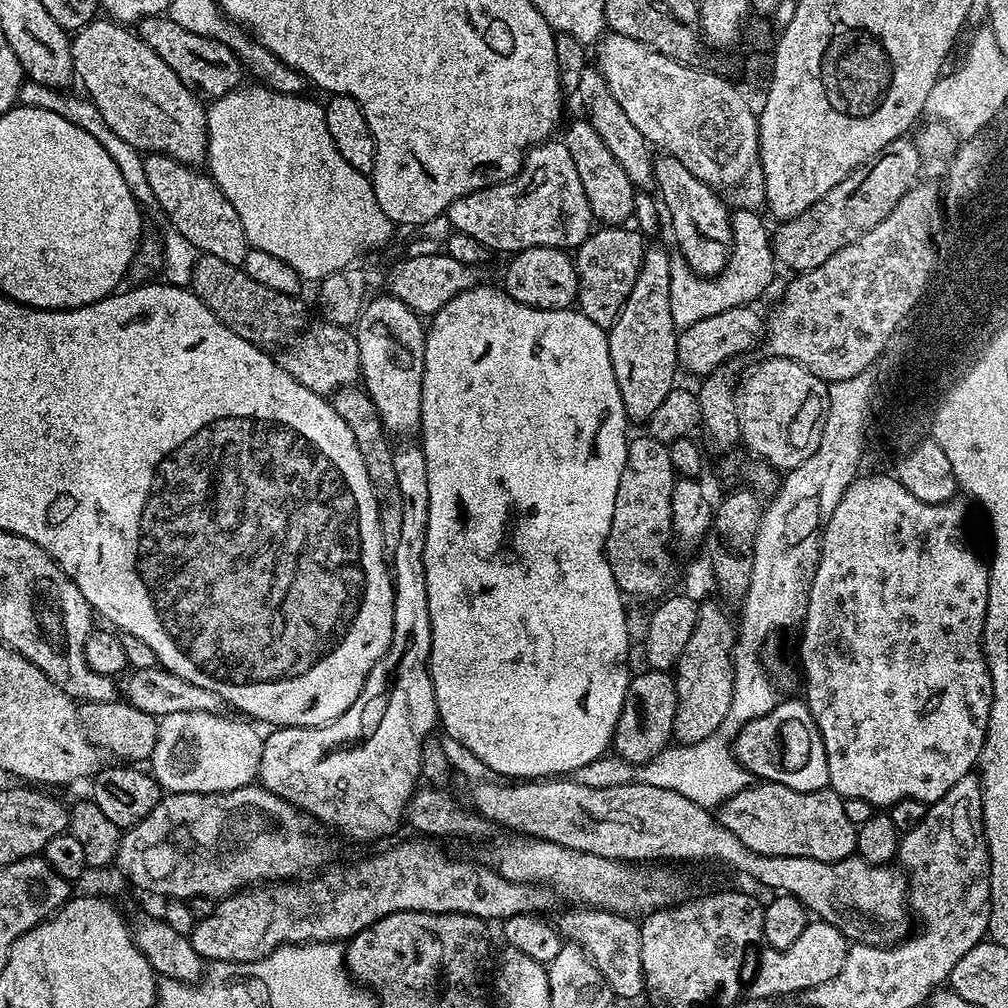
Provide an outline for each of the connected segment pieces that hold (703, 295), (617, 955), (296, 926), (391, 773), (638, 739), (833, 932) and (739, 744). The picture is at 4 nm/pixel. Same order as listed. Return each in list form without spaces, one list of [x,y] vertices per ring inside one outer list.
[[[735,209],[730,216],[732,250],[727,266],[716,276],[704,277],[693,271],[684,256],[671,255],[670,316],[677,329],[683,330],[694,322],[713,317],[724,310],[745,307],[755,303],[771,284],[776,267],[769,229],[755,209]]]
[[[576,906],[569,912],[564,912],[558,920],[560,935],[565,941],[579,944],[584,949],[584,953],[598,966],[602,978],[612,987],[613,997],[628,1000],[631,996],[644,996],[644,975],[642,974],[642,934],[640,925],[633,917],[623,916],[617,912],[608,912],[604,908],[594,908],[591,906]]]
[[[412,839],[416,840],[408,840],[405,844],[396,844],[393,848],[388,848],[385,852],[378,853],[377,856],[368,856],[365,860],[358,861],[357,864],[344,864],[341,868],[328,866],[323,870],[317,871],[315,874],[309,875],[307,878],[294,879],[287,882],[264,882],[259,886],[242,888],[239,892],[232,893],[231,896],[223,897],[217,903],[216,909],[209,917],[197,920],[196,925],[192,927],[190,939],[194,950],[205,962],[215,962],[217,960],[221,960],[222,962],[254,962],[258,958],[270,954],[274,949],[281,948],[283,944],[317,944],[318,942],[326,942],[327,940],[347,942],[362,930],[366,930],[366,926],[370,926],[390,914],[398,914],[399,912],[457,912],[463,916],[477,916],[477,918],[485,922],[493,922],[492,920],[502,922],[514,914],[544,910],[540,908],[548,908],[552,904],[552,896],[554,897],[553,889],[545,885],[523,884],[522,881],[511,881],[510,878],[502,878],[502,874],[498,874],[496,869],[487,863],[484,863],[484,865],[475,864],[472,860],[451,860],[446,853],[439,852],[438,849],[430,845],[433,843],[430,843],[427,839]]]
[[[404,442],[404,444],[393,451],[394,474],[398,477],[398,490],[402,490],[402,531],[398,547],[390,558],[390,575],[392,578],[392,589],[394,590],[394,630],[392,641],[386,650],[386,654],[370,670],[366,682],[360,687],[358,698],[338,718],[334,718],[329,724],[319,724],[313,728],[276,728],[264,736],[262,746],[262,762],[260,763],[259,783],[266,790],[278,794],[286,802],[290,802],[295,808],[300,809],[305,816],[315,818],[325,829],[337,828],[344,836],[352,840],[380,840],[395,830],[406,816],[408,799],[416,791],[421,783],[421,762],[423,742],[428,736],[433,735],[438,728],[438,717],[436,714],[436,699],[434,698],[434,686],[432,676],[428,672],[430,662],[430,650],[432,649],[432,627],[430,626],[430,598],[426,598],[426,566],[424,565],[424,551],[426,550],[426,530],[430,522],[430,482],[426,482],[426,458],[423,447],[419,443]]]
[[[643,670],[628,681],[614,737],[615,755],[628,764],[645,764],[669,747],[676,713],[676,682],[671,671]]]
[[[813,919],[802,930],[798,942],[794,946],[786,946],[786,950],[765,947],[760,961],[756,964],[756,973],[752,976],[752,985],[747,985],[746,992],[753,1000],[771,1001],[772,996],[788,996],[791,992],[807,993],[814,986],[822,986],[822,982],[830,982],[838,970],[846,963],[846,954],[850,942],[834,926],[822,919]]]
[[[781,699],[762,718],[744,725],[734,737],[734,751],[738,763],[761,781],[790,786],[790,790],[799,792],[829,787],[826,746],[803,699]]]

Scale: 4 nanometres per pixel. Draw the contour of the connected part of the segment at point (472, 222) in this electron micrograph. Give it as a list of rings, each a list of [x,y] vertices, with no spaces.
[[[556,138],[529,148],[518,175],[458,198],[448,207],[446,220],[455,231],[478,238],[493,253],[515,254],[527,248],[575,250],[594,231],[578,169],[564,143]]]

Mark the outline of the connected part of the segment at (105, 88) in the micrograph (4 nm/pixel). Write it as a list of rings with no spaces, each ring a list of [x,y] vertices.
[[[97,18],[90,21],[85,28],[80,28],[71,37],[72,42],[72,70],[77,81],[84,83],[87,99],[98,106],[98,114],[102,114],[102,118],[106,118],[106,126],[110,126],[110,130],[114,130],[114,134],[118,134],[118,138],[130,142],[130,146],[134,146],[142,154],[160,153],[170,159],[176,159],[179,163],[200,166],[208,159],[208,114],[206,104],[201,97],[196,96],[186,86],[182,86],[182,78],[178,78],[178,74],[174,74],[174,70],[170,70],[170,66],[166,66],[166,62],[162,62],[162,58],[158,58],[158,54],[154,54],[154,50],[150,50],[150,46],[146,46],[146,42],[142,42],[139,35],[131,27],[125,26],[111,18]]]

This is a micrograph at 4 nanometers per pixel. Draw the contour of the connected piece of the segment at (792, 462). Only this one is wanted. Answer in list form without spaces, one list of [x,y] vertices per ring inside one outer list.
[[[781,356],[764,358],[738,384],[740,440],[769,468],[797,468],[822,442],[822,430],[828,417],[829,385],[806,366]]]

